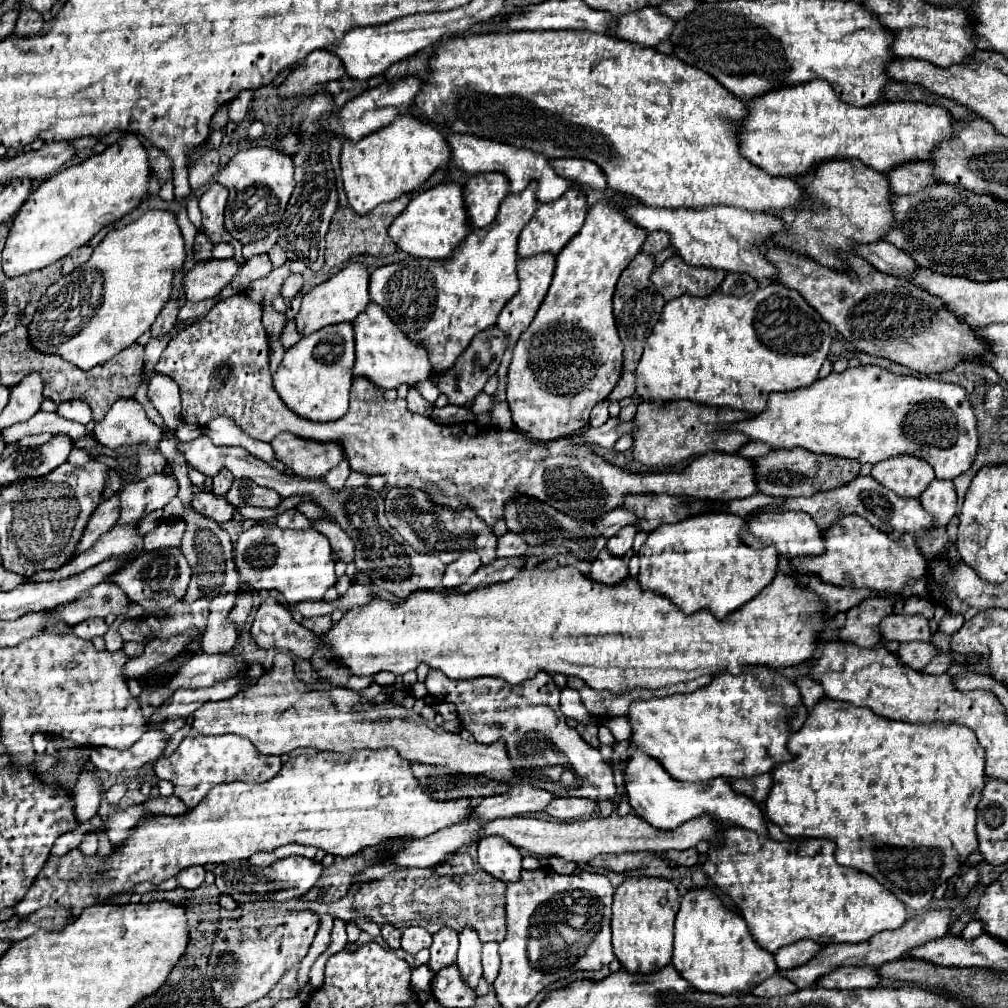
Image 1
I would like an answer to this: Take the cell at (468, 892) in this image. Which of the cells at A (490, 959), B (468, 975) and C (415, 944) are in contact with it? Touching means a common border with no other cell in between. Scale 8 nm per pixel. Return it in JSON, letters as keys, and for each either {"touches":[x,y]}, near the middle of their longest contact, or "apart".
{"A":{"touches":[490,941]},"B":{"touches":[474,931]},"C":{"touches":[420,927]}}

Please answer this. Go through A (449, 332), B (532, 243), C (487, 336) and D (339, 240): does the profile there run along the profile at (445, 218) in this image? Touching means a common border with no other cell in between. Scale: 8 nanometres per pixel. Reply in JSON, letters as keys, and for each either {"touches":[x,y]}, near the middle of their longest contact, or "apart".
{"A":{"touches":[445,257]},"B":"apart","C":"apart","D":{"touches":[392,222]}}

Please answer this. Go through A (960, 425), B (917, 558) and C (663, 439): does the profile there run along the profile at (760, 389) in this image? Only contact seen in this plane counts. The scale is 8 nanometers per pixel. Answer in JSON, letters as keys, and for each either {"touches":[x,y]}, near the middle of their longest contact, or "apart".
{"A":{"touches":[785,391]},"B":"apart","C":{"touches":[696,402]}}

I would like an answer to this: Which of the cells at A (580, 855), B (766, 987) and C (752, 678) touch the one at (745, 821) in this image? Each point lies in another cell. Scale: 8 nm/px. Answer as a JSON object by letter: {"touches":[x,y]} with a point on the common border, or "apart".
{"A":{"touches":[679,825]},"B":"apart","C":{"touches":[670,774]}}

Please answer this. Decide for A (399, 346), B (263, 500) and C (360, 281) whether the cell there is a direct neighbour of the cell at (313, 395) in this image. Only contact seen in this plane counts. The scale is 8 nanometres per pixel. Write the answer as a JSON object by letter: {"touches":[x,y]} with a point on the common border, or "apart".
{"A":{"touches":[354,349]},"B":"apart","C":{"touches":[327,325]}}

